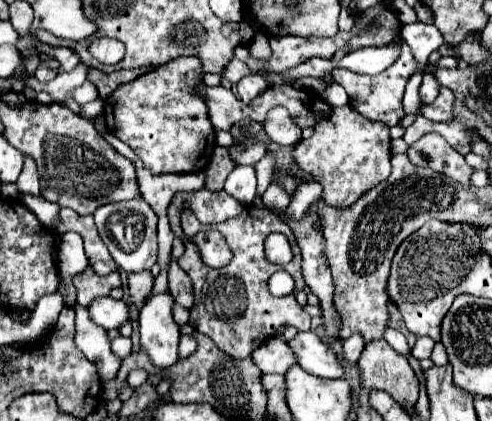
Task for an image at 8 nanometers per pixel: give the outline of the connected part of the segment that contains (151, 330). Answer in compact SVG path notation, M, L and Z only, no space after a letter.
M169 291L149 295L139 313L141 349L157 367L171 367L179 361L179 325L173 319L173 297Z

